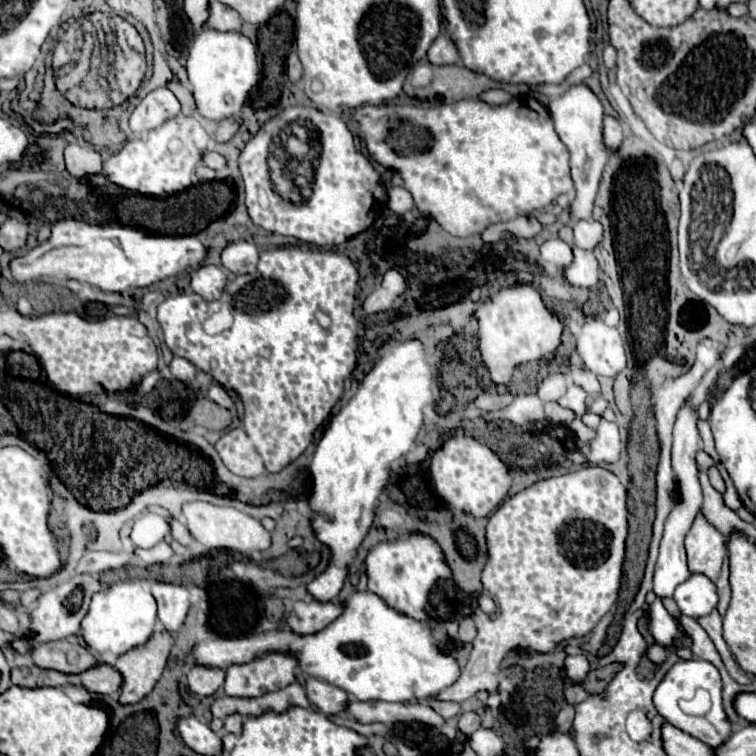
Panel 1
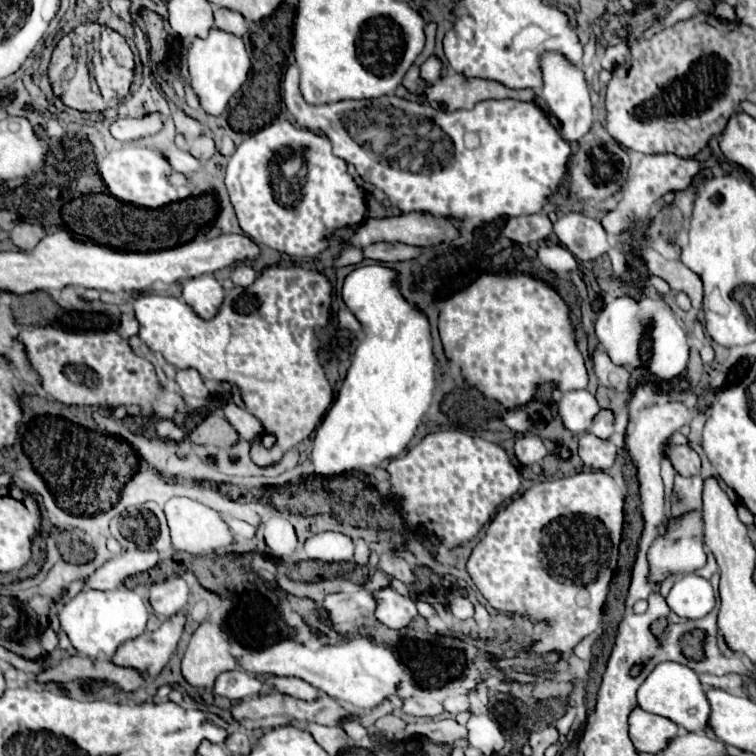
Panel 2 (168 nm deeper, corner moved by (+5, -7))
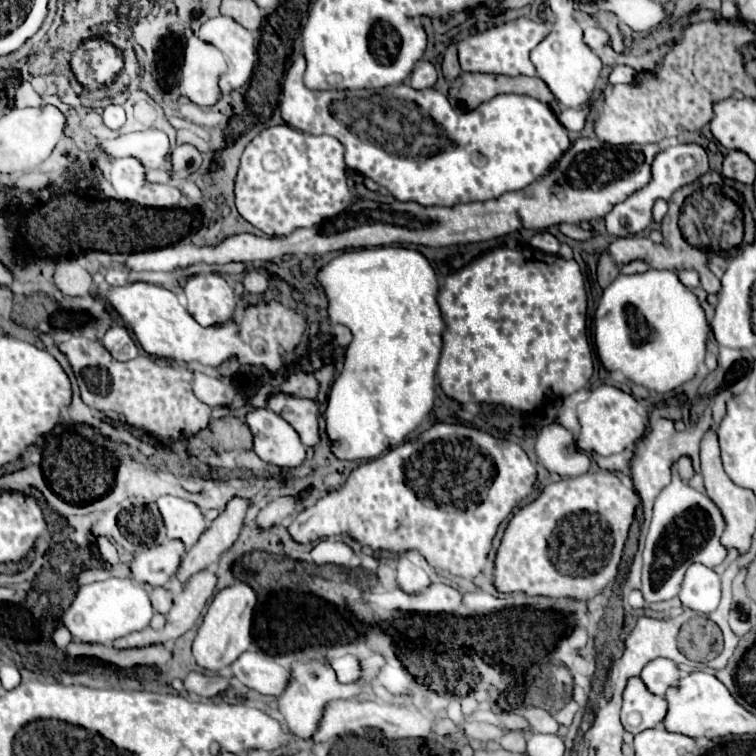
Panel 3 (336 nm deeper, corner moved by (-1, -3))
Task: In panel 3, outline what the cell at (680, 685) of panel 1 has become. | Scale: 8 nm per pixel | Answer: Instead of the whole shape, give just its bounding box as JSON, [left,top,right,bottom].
[640,659,680,697]

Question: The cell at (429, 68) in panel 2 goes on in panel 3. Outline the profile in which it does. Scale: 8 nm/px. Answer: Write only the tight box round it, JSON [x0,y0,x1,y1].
[410,61,436,89]

